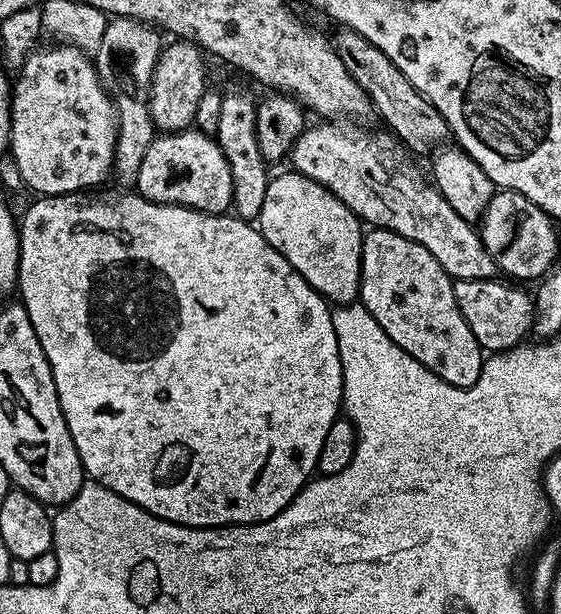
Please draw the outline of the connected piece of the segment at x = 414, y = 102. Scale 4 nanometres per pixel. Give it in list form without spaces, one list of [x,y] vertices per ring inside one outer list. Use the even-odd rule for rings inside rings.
[[[345,29],[342,30],[341,33],[338,39],[335,39],[337,54],[343,59],[343,63],[350,75],[352,75],[352,77],[357,80],[359,86],[366,91],[369,100],[371,100],[374,112],[377,115],[379,113],[380,117],[388,124],[386,125],[388,130],[393,133],[398,140],[404,142],[407,149],[415,153],[435,144],[435,146],[442,144],[443,142],[441,141],[445,137],[447,139],[450,136],[450,131],[449,125],[446,123],[446,120],[443,119],[442,115],[439,114],[438,109],[422,96],[421,92],[399,71],[398,67],[395,66],[395,63],[392,63],[387,55],[379,51],[374,45],[367,43],[362,36],[358,35],[358,33],[353,30]]]

